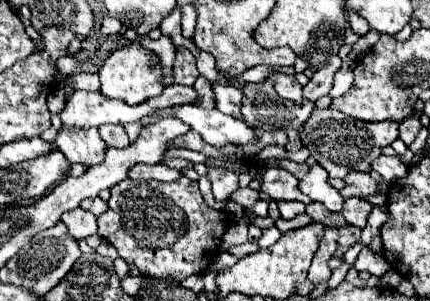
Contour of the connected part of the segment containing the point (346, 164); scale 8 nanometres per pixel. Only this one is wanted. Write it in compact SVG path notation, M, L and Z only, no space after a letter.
M331 108L313 110L311 118L307 120L307 128L303 132L303 146L311 150L311 156L329 172L333 178L343 178L349 170L367 172L371 160L381 156L381 146L389 146L399 136L399 122L385 120L377 124L345 118Z

